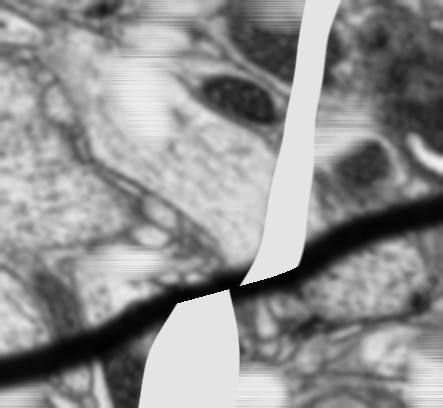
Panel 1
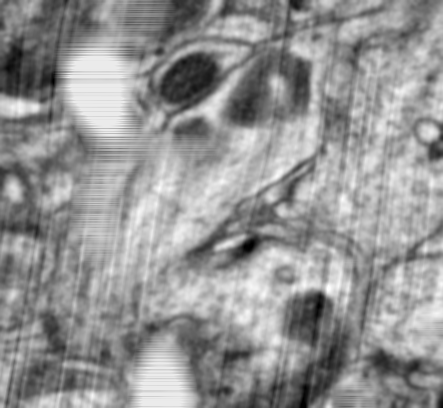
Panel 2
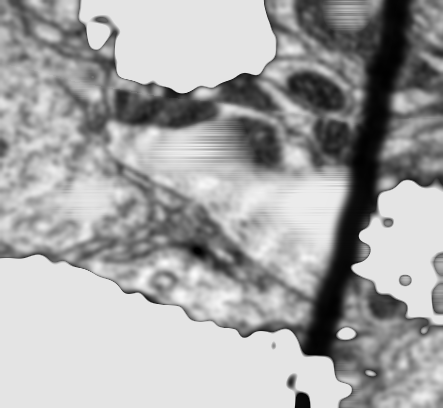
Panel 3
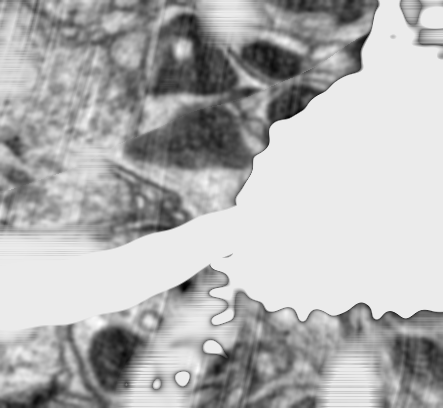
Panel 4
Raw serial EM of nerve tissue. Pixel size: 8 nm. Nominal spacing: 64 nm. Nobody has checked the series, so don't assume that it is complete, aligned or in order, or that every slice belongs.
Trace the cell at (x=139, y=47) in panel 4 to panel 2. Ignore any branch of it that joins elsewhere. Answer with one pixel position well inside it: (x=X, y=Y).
(x=343, y=81)

